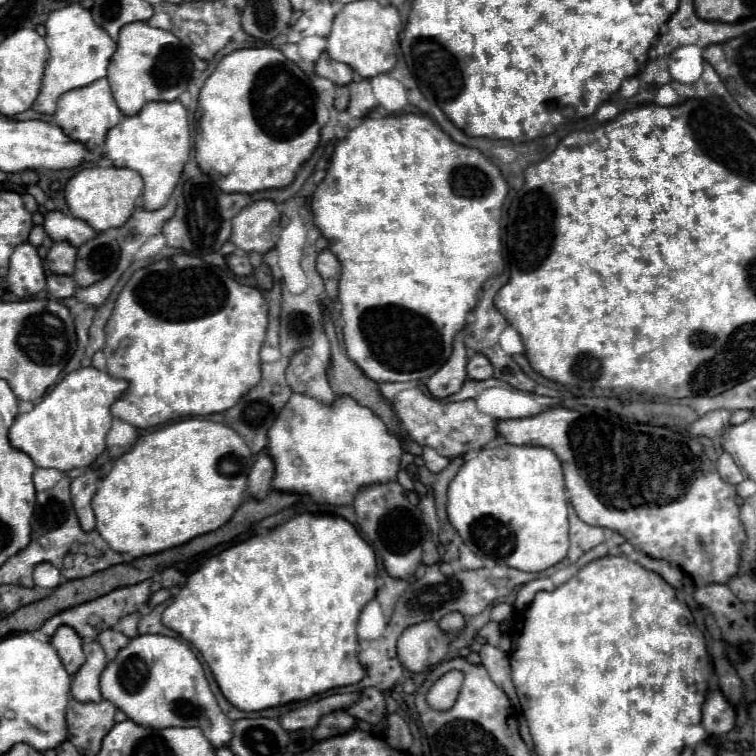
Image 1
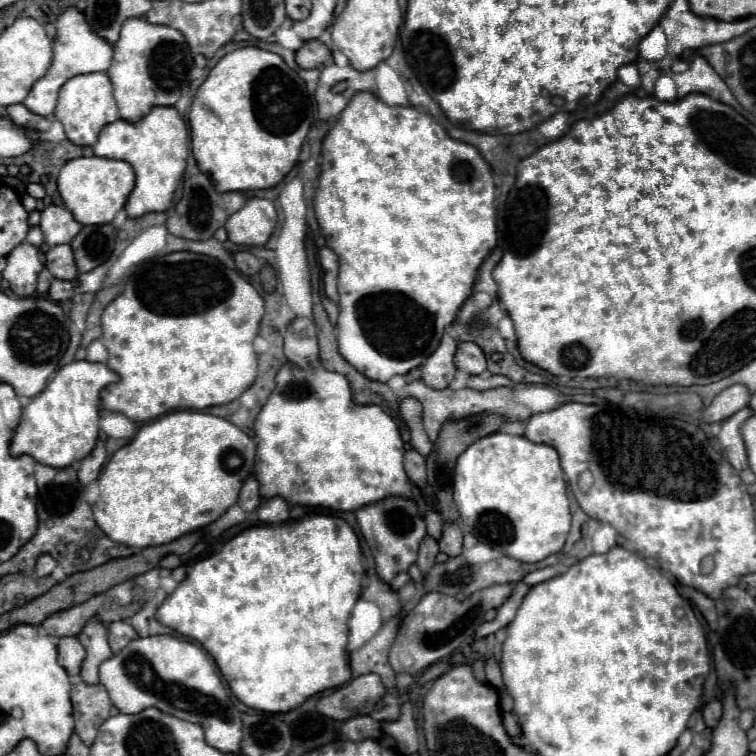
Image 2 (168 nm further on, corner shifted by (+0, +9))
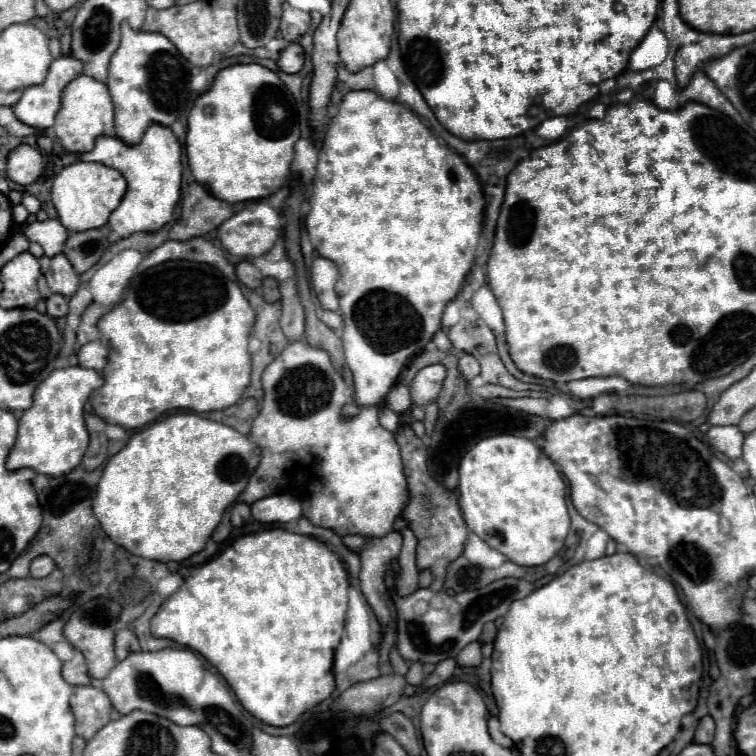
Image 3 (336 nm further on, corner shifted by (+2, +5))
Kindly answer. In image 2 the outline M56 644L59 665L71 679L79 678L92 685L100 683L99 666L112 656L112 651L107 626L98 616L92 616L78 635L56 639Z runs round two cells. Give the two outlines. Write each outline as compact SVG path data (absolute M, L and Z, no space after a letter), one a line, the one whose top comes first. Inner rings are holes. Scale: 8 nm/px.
M92 616L92 619L89 619L85 627L80 630L77 638L86 650L86 658L82 663L79 680L87 684L98 684L100 683L99 666L112 656L107 626L98 619L98 616Z
M66 636L56 639L58 648L58 661L62 668L68 672L71 679L79 678L86 650L76 636Z

